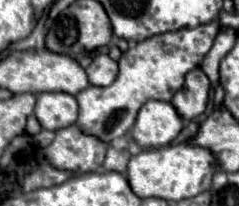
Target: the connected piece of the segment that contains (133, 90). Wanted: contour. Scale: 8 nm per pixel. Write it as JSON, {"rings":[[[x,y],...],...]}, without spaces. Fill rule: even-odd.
{"rings":[[[214,20],[198,28],[158,34],[158,36],[152,36],[150,40],[130,46],[130,50],[124,52],[122,58],[118,60],[120,72],[118,72],[118,78],[110,86],[106,88],[88,86],[76,96],[80,104],[76,126],[82,128],[82,132],[100,138],[106,144],[110,144],[114,138],[124,136],[126,132],[132,130],[136,114],[144,102],[172,100],[172,96],[182,88],[184,76],[202,64],[218,32],[220,32],[220,24],[218,20]]]}

